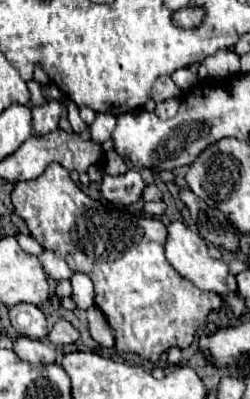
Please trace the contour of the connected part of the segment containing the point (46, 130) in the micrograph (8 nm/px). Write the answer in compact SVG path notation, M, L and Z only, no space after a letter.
M63 100L57 102L47 102L43 106L31 108L33 114L33 134L35 136L43 136L43 134L51 134L57 130L59 118L63 112Z

